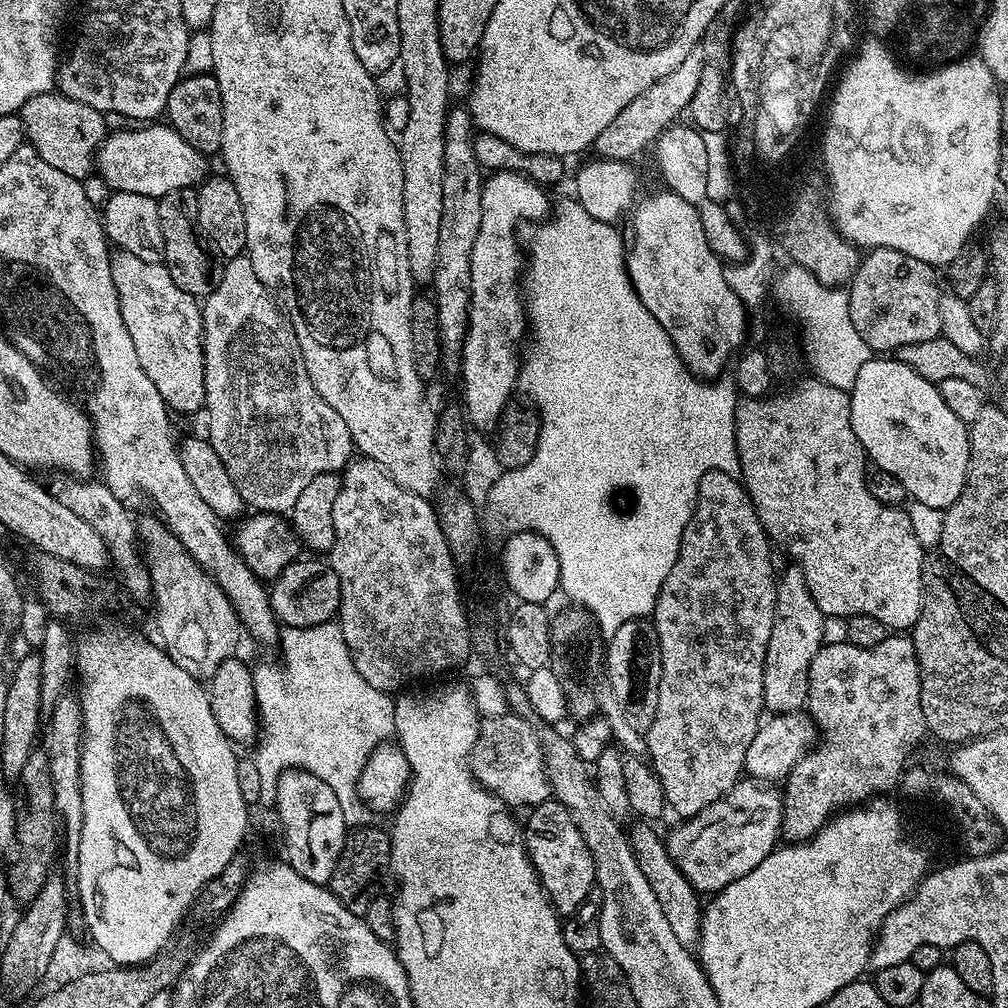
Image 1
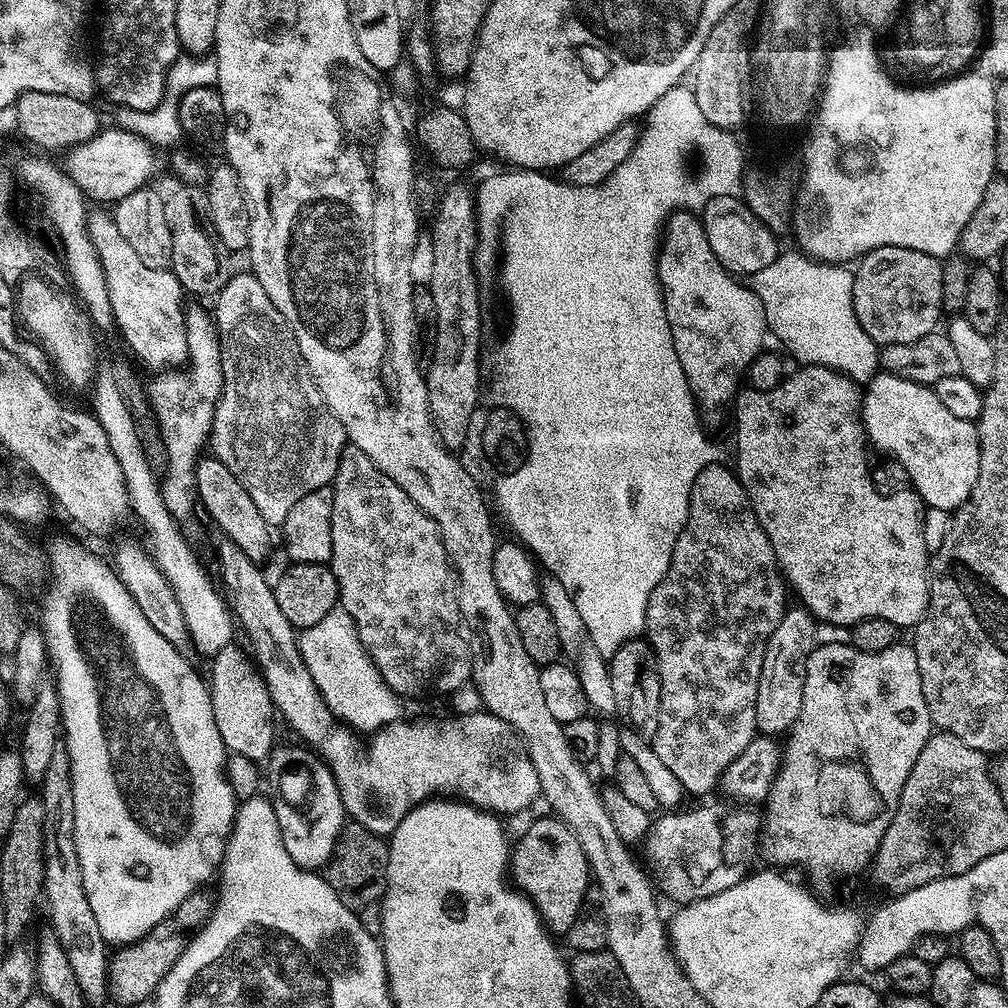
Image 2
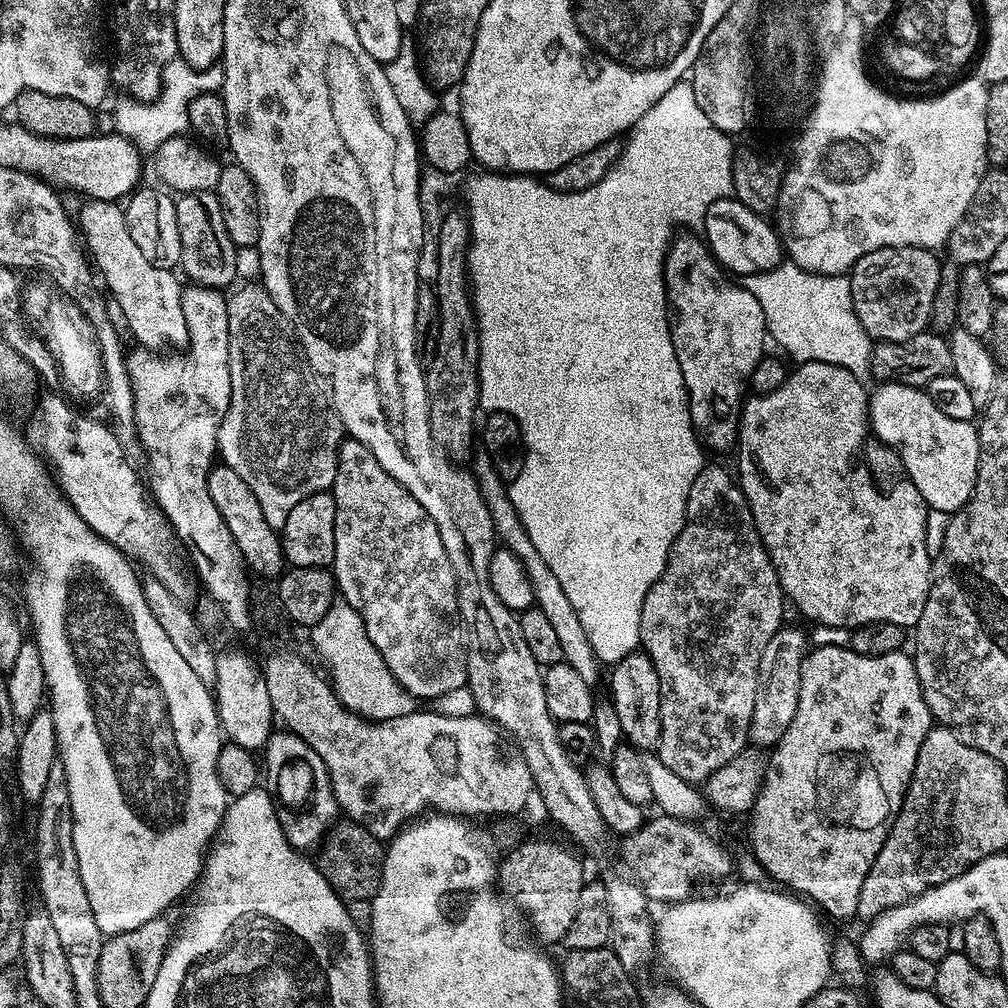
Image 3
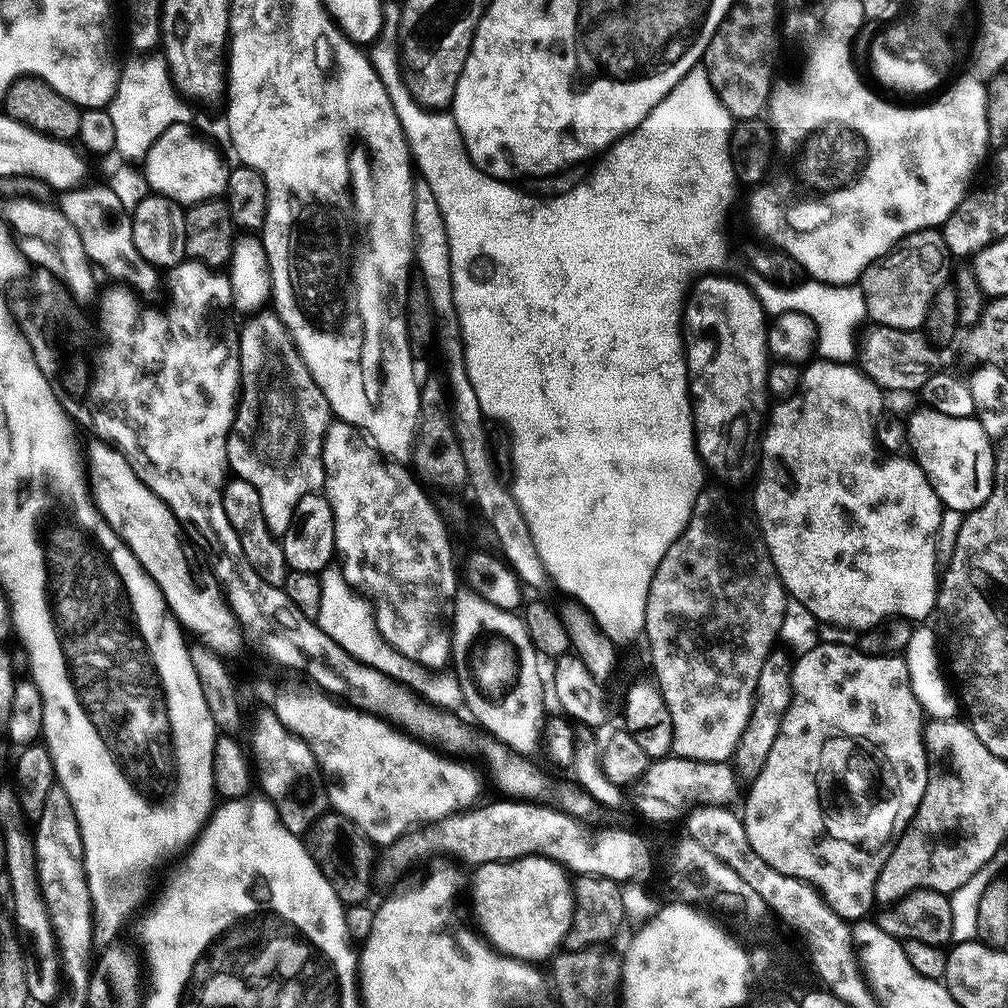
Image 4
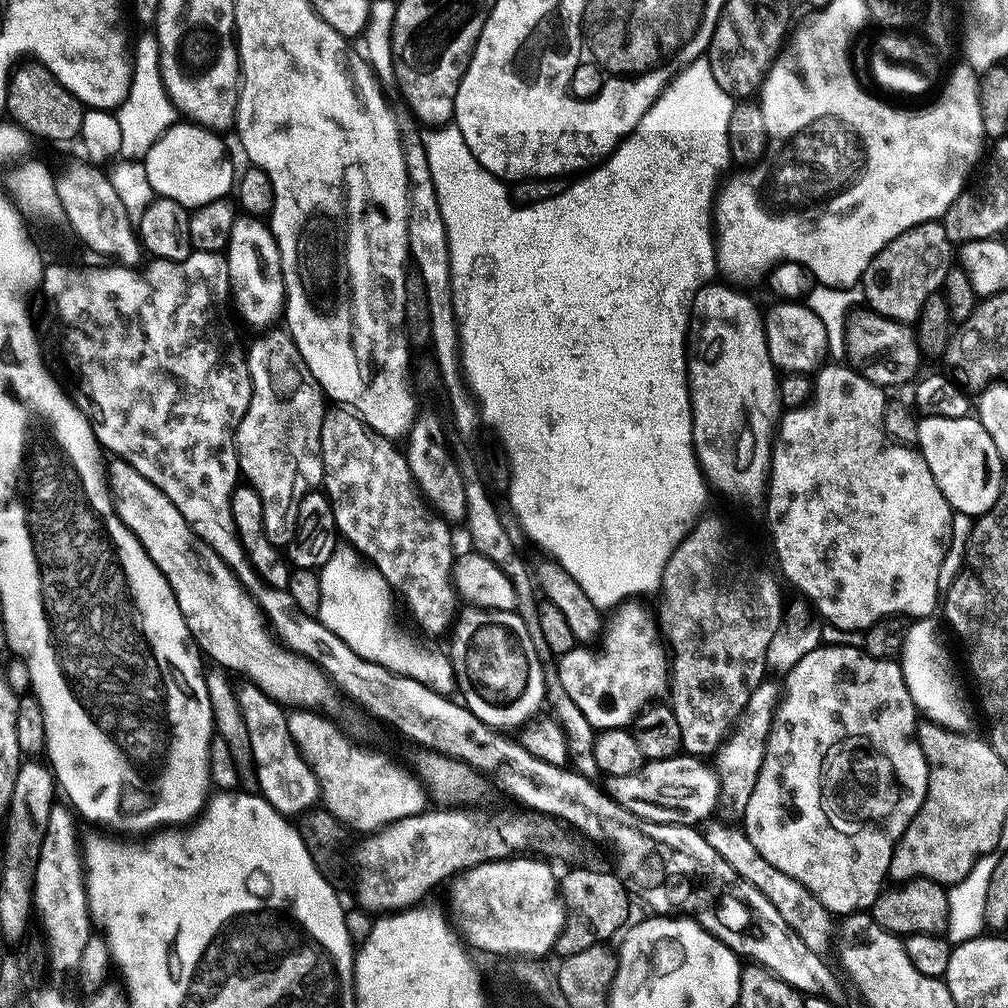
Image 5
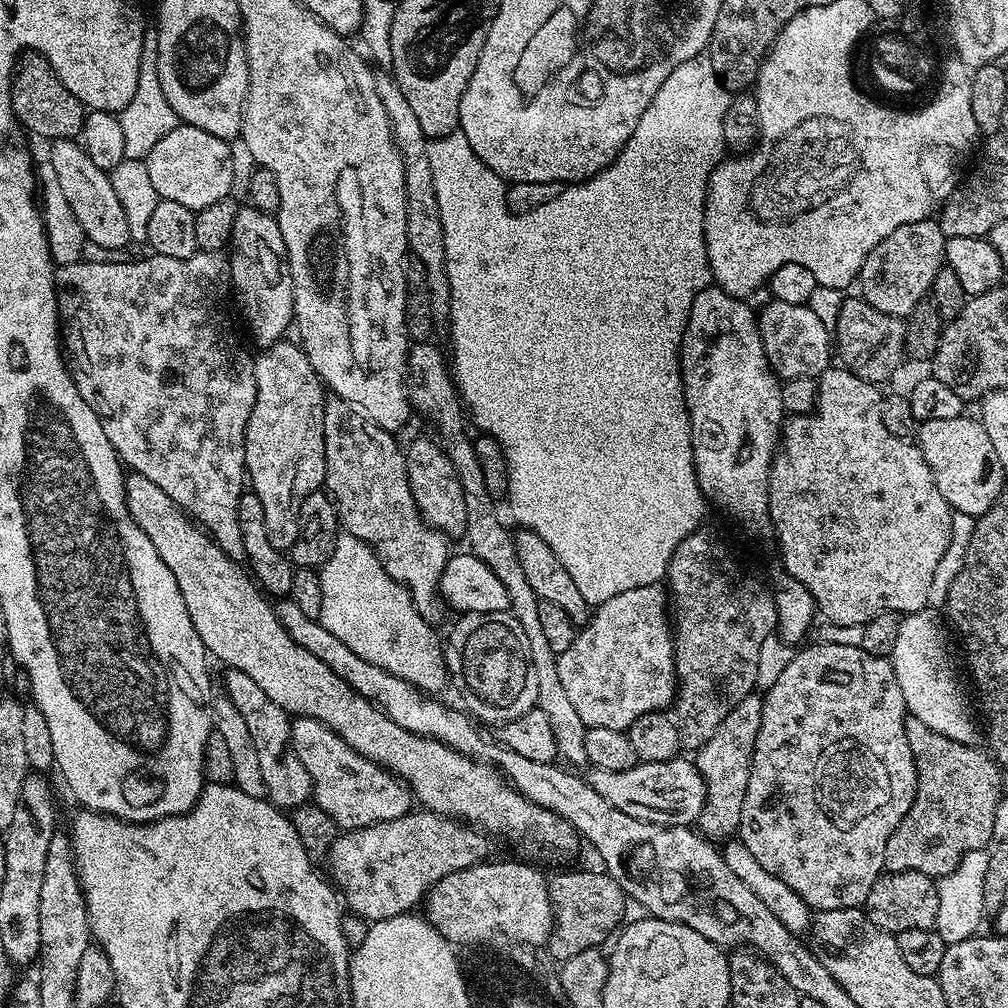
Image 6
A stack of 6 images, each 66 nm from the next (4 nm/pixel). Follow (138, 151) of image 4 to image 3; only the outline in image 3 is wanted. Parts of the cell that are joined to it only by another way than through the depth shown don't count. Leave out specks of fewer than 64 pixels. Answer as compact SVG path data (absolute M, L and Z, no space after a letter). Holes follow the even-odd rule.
M179 58L171 60L162 70L162 74L160 75L160 92L155 100L152 100L149 104L144 104L140 100L133 100L131 98L121 99L121 104L117 106L116 113L112 116L113 122L116 123L115 131L129 140L142 154L152 154L167 139L174 138L189 131L188 103L202 92L216 92L223 85L223 82L224 73L219 67L213 66L197 70L188 67Z

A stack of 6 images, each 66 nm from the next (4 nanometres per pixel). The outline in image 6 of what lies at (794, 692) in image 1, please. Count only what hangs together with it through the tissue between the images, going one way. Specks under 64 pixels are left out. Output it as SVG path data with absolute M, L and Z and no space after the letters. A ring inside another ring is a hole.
M753 694L742 698L722 722L720 729L694 756L696 769L704 779L708 793L700 811L698 828L705 837L724 836L732 838L739 833L742 818L742 802L746 802L746 786L750 782L752 755L756 749L758 726L762 726L763 695Z

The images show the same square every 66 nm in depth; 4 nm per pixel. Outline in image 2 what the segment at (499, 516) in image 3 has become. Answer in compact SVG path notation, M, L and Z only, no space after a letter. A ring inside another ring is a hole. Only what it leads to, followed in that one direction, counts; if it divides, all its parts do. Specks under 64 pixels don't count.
M554 578L549 579L541 589L541 599L544 605L550 610L551 618L558 631L558 640L561 655L567 660L576 676L579 678L583 688L585 703L600 714L601 717L610 718L617 713L617 702L615 701L614 688L611 685L607 659L598 646L594 645L593 639L589 637L586 624L582 620L573 598L561 583Z

